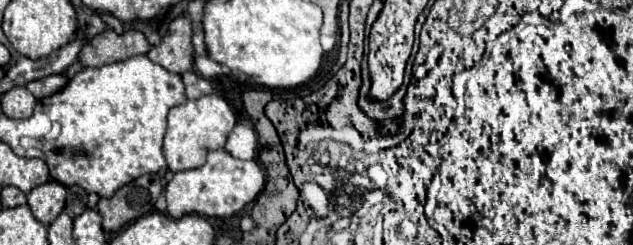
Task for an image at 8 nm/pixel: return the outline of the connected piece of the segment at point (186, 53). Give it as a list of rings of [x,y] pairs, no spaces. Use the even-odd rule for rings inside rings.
[[[178,16],[170,22],[166,36],[158,46],[152,46],[146,54],[152,62],[160,64],[168,72],[186,74],[194,70],[194,46],[192,46],[192,26],[188,16]]]

